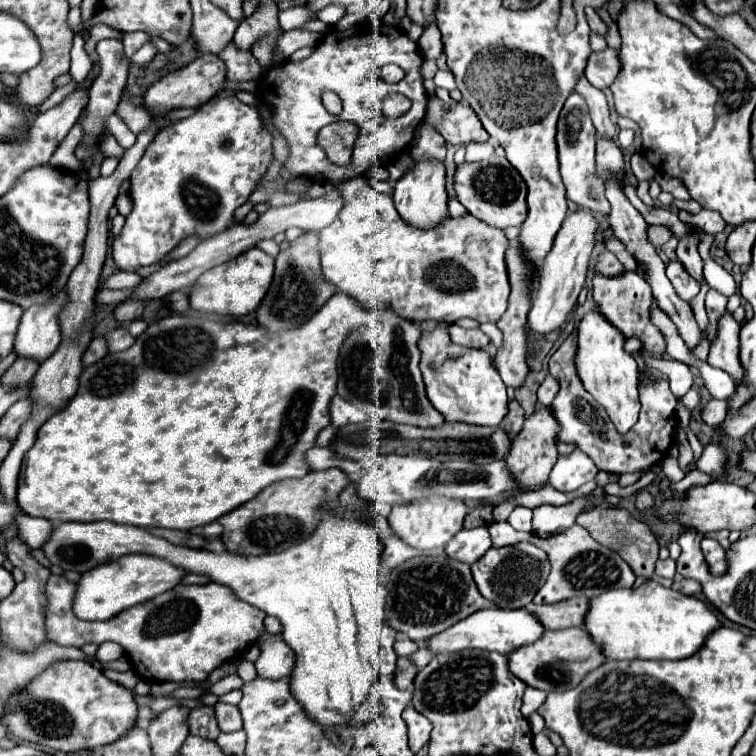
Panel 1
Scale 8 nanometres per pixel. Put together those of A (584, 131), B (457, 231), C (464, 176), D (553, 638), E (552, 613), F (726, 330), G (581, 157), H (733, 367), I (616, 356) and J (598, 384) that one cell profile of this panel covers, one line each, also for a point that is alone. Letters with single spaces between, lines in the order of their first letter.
A G
B
C
D
E
F H
I J

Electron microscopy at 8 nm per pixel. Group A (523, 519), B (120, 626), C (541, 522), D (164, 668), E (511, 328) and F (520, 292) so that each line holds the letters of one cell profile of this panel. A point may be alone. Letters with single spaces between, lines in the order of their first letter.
A
B D
C
E F

